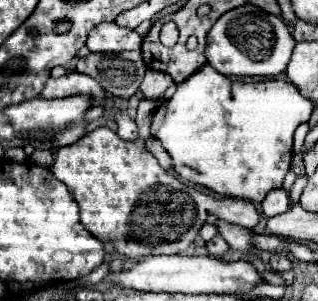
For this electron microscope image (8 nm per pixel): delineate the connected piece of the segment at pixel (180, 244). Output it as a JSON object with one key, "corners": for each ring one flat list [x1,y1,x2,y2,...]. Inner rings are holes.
{"corners":[[149,98,141,100,139,108,139,138,133,142,121,140,109,128,95,128,93,132,85,134,79,142,71,146,63,146,57,150,53,162,53,174,61,180,69,192,73,194,75,202,81,210,83,226,99,240,111,242,115,252,123,254,129,260,141,260,153,254,183,254,199,236,201,226,205,224,209,214,223,212,221,200,207,196,187,184,183,184,177,176,165,172,155,156,145,148,145,140,151,138,151,120,155,114,157,104]]}

